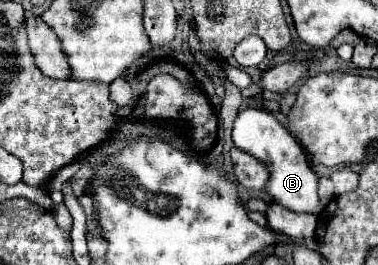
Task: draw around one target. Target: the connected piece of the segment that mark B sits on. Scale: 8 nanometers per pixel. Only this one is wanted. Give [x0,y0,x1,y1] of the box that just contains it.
[233,108,319,214]

